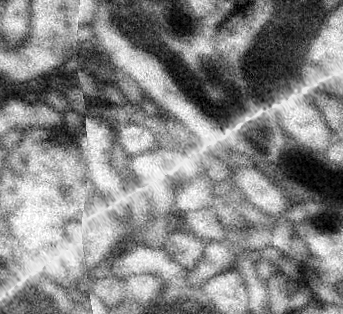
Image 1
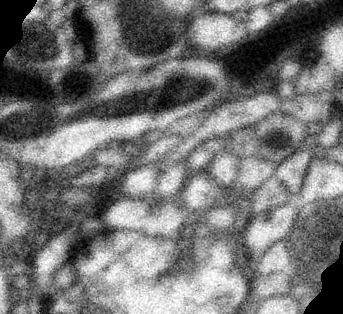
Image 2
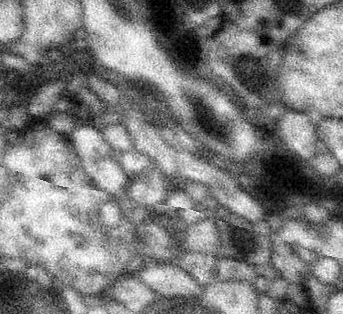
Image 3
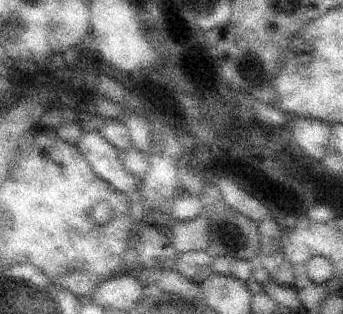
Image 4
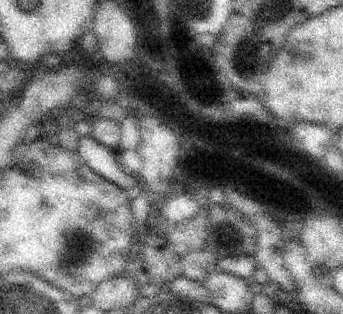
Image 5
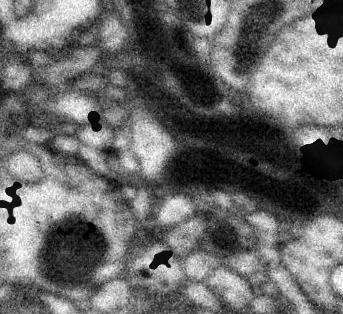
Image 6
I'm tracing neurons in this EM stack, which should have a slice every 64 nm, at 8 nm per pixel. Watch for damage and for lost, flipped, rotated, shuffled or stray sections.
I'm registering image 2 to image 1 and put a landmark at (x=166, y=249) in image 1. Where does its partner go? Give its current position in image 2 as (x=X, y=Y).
(x=259, y=216)

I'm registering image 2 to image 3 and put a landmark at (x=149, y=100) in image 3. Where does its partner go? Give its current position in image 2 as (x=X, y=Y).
(x=116, y=143)

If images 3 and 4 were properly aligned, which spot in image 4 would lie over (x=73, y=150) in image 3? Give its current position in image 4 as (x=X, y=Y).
(x=81, y=152)

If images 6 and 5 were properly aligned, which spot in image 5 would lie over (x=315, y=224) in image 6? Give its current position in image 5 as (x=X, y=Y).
(x=315, y=224)

